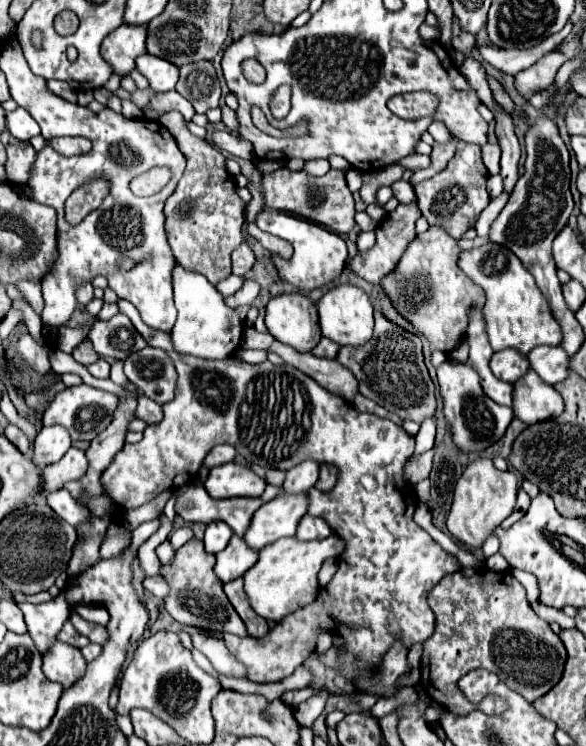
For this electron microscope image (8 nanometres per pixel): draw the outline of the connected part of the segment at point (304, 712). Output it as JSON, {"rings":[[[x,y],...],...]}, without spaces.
{"rings":[[[322,686],[322,688],[318,688],[318,692],[312,698],[298,704],[294,710],[294,718],[298,718],[298,724],[310,728],[314,724],[314,720],[320,716],[320,712],[324,710],[326,700],[328,700],[328,690]]]}

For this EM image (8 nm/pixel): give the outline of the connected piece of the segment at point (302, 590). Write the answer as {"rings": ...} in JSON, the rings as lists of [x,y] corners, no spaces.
{"rings":[[[330,534],[326,540],[300,542],[296,536],[280,538],[274,544],[268,544],[260,550],[260,560],[244,574],[244,590],[250,600],[250,606],[256,614],[266,620],[280,622],[284,616],[296,612],[298,608],[312,604],[318,596],[318,570],[326,558],[339,557],[346,544],[336,534]]]}

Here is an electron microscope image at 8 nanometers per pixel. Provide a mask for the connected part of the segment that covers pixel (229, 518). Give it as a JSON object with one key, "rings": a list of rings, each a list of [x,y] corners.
{"rings":[[[200,480],[188,482],[186,486],[176,490],[176,514],[186,522],[210,524],[212,520],[220,520],[226,522],[238,536],[246,532],[254,512],[260,506],[260,498],[214,500]]]}

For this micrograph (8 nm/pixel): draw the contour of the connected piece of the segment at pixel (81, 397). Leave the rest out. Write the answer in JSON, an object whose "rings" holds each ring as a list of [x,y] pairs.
{"rings":[[[80,384],[66,388],[54,396],[54,400],[48,404],[48,408],[42,414],[42,426],[54,426],[60,424],[70,432],[72,440],[92,440],[96,434],[100,434],[110,422],[112,412],[118,406],[118,396],[108,394],[104,390]]]}

